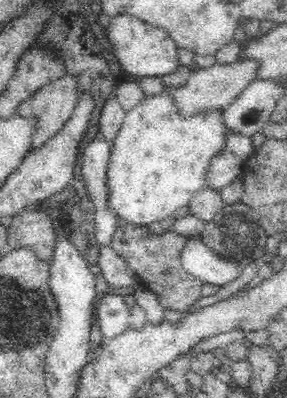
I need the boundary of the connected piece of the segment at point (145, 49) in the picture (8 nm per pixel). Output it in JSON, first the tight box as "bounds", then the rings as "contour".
{"bounds":[108,16,179,77],"contour":[[[119,16],[110,20],[108,38],[112,50],[123,70],[130,75],[143,77],[163,77],[172,74],[179,67],[176,42],[163,29],[153,28],[133,16]]]}

